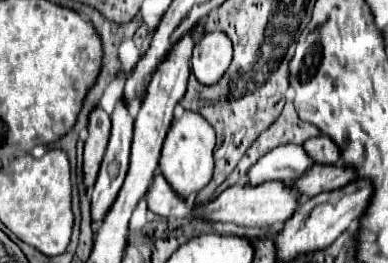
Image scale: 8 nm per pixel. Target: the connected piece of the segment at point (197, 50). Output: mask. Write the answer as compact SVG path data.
M223 31L205 33L205 37L193 47L191 69L199 83L213 85L217 83L231 63L231 41Z

